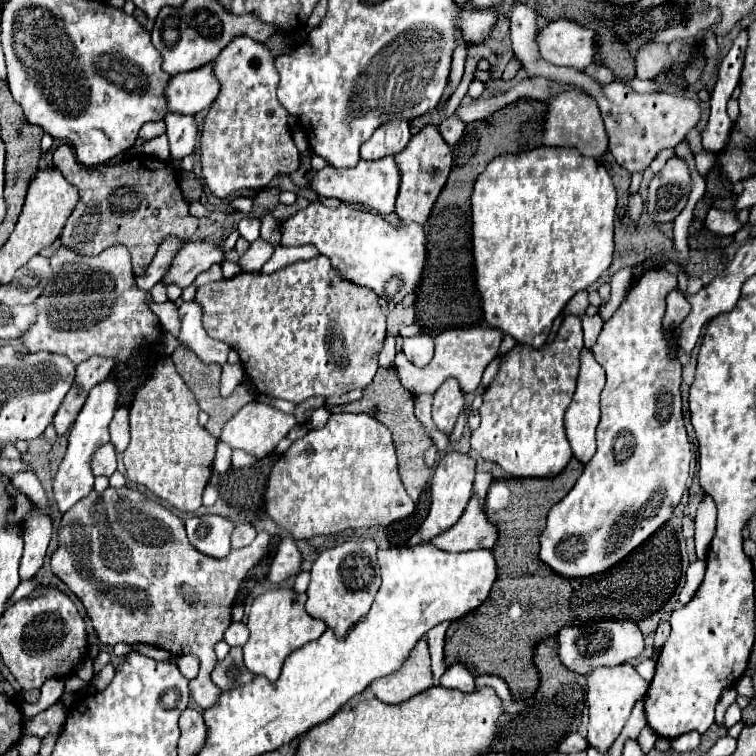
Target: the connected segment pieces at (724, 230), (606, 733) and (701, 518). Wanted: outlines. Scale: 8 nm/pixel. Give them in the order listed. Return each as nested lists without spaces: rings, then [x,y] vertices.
[[[716,208],[708,210],[704,226],[710,232],[720,234],[720,236],[730,236],[730,234],[740,230],[740,222],[736,220],[736,212],[722,212],[722,210],[716,210]]]
[[[620,664],[612,668],[596,668],[592,674],[588,674],[588,710],[590,710],[590,724],[588,724],[588,742],[596,746],[600,752],[606,752],[610,744],[618,738],[624,724],[628,722],[628,716],[634,708],[634,702],[642,700],[648,690],[648,682],[636,672],[630,664]]]
[[[704,496],[700,506],[698,506],[698,514],[696,514],[696,558],[698,560],[706,560],[706,552],[708,546],[712,542],[716,530],[716,506],[714,500],[710,496]]]

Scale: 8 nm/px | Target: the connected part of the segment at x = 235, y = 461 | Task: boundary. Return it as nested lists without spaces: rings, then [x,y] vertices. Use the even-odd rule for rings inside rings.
[[[234,450],[232,452],[232,466],[234,468],[242,468],[242,466],[250,466],[252,462],[256,462],[257,458],[252,458],[248,456],[244,450]]]

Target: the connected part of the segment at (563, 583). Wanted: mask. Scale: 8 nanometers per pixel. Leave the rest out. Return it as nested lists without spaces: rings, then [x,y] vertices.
[[[572,458],[568,466],[554,478],[510,478],[502,480],[510,492],[510,500],[506,502],[504,510],[492,510],[492,522],[498,524],[498,542],[494,546],[494,556],[498,558],[498,580],[484,604],[480,604],[474,612],[454,620],[446,632],[446,664],[456,660],[464,662],[476,676],[478,674],[496,674],[502,676],[514,696],[526,698],[534,696],[540,684],[540,674],[534,668],[534,648],[544,640],[544,636],[556,636],[564,626],[584,626],[592,620],[632,620],[640,622],[654,612],[658,612],[682,584],[688,568],[688,554],[684,542],[678,538],[678,532],[664,524],[658,532],[654,532],[644,544],[632,550],[622,562],[612,566],[610,570],[602,572],[594,578],[564,578],[552,572],[548,564],[538,560],[538,536],[546,526],[548,510],[558,504],[570,490],[572,484],[580,478],[584,464],[578,458]]]

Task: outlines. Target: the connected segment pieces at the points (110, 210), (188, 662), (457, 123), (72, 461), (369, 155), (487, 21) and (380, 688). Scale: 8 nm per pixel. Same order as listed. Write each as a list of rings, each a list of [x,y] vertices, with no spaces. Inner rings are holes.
[[[68,144],[54,150],[52,162],[54,168],[60,170],[62,176],[80,192],[80,200],[60,236],[62,244],[76,254],[94,256],[110,246],[124,244],[132,254],[134,274],[144,276],[158,244],[166,236],[184,234],[184,238],[188,238],[188,234],[194,232],[194,224],[190,224],[188,218],[188,202],[178,188],[170,162],[136,156],[134,160],[128,160],[126,166],[102,164],[86,168],[78,164],[74,150]]]
[[[186,654],[186,656],[178,656],[178,668],[180,668],[180,672],[186,676],[186,678],[194,678],[196,674],[198,674],[198,660],[194,658],[194,656],[190,656],[190,654]]]
[[[450,116],[438,126],[438,130],[440,130],[440,134],[442,134],[442,138],[446,140],[448,146],[456,146],[456,142],[460,140],[460,136],[464,132],[464,122],[454,118],[454,116]]]
[[[108,376],[102,384],[94,386],[84,408],[80,410],[72,430],[70,430],[70,438],[68,438],[68,450],[64,454],[64,460],[54,476],[54,482],[52,482],[52,492],[54,492],[54,504],[58,508],[58,512],[66,512],[70,510],[80,498],[88,496],[90,490],[94,488],[95,477],[90,470],[90,462],[92,462],[92,454],[110,442],[110,436],[108,436],[108,424],[114,416],[114,410],[116,410],[116,398],[118,398],[118,386],[114,382],[112,376]]]
[[[402,120],[386,122],[382,124],[382,128],[374,132],[374,136],[366,144],[362,144],[360,156],[362,160],[382,160],[386,156],[396,156],[406,148],[410,138],[412,134],[408,122]]]
[[[462,10],[462,22],[460,28],[464,32],[464,40],[466,44],[472,42],[480,42],[482,38],[488,38],[492,28],[498,22],[498,10],[492,12],[474,12],[474,10]]]
[[[426,638],[418,640],[410,656],[404,660],[404,664],[378,680],[370,684],[370,692],[386,704],[400,704],[426,688],[434,686],[434,676],[430,668],[430,652],[428,652],[428,642]]]

